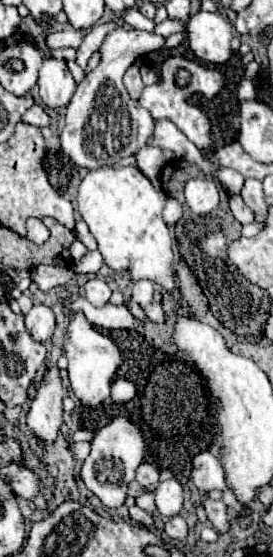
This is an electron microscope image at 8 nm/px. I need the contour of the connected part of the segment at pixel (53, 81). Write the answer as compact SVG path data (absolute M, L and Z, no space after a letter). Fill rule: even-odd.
M55 57L43 59L37 83L39 83L41 101L53 109L65 107L71 101L71 95L75 93L77 87L67 63Z

